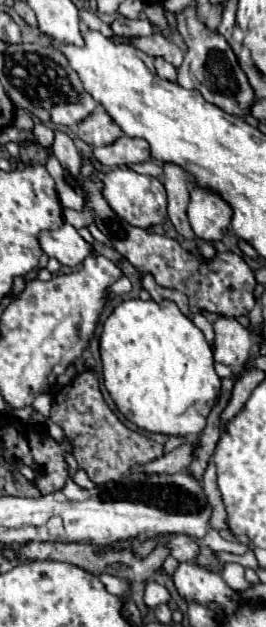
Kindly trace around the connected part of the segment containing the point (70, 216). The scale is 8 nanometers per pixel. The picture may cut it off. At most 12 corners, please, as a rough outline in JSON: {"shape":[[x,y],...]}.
{"shape":[[64,208],[64,220],[74,228],[92,222],[90,212],[74,212]]}

